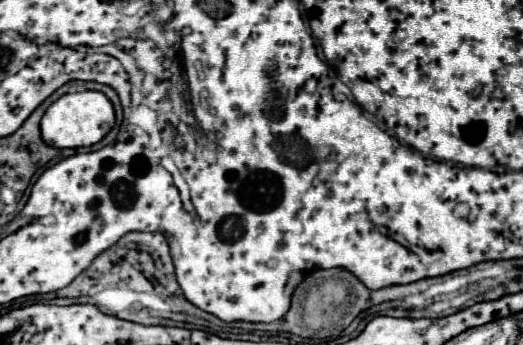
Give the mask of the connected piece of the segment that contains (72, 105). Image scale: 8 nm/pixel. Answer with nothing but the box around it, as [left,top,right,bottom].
[41,91,115,149]

